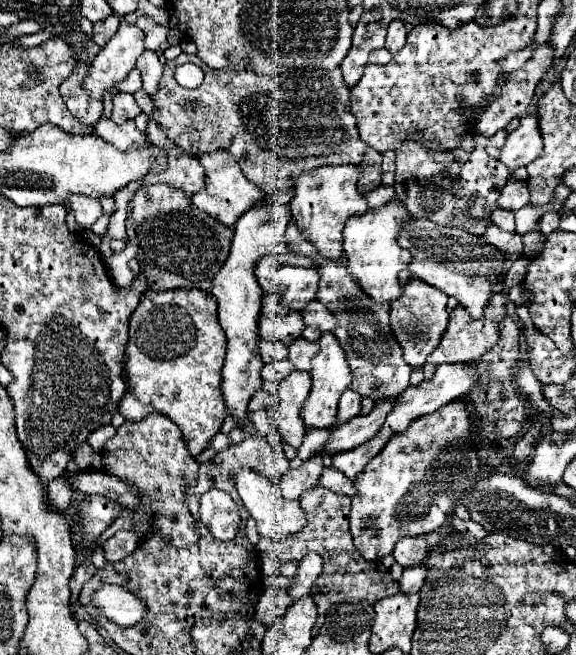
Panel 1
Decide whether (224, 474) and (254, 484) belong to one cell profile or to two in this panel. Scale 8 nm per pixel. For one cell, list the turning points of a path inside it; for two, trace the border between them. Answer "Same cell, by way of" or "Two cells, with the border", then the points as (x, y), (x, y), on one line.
Two cells, with the border (250, 517), (234, 483), (234, 477), (238, 474), (238, 471), (241, 471), (243, 468), (257, 470), (262, 472), (270, 481), (279, 484)

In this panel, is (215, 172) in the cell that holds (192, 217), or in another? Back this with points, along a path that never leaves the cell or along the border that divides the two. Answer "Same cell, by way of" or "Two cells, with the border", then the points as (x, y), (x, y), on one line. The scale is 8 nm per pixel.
Two cells, with the border (191, 204), (194, 204), (196, 207), (198, 207), (198, 209), (204, 210), (208, 215), (211, 215), (214, 219), (217, 219), (222, 225), (233, 228)

